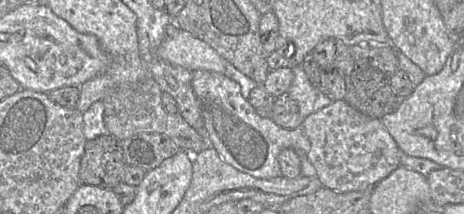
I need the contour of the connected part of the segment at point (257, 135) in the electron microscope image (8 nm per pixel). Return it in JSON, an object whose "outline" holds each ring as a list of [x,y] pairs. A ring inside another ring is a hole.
{"outline":[[[206,70],[195,71],[192,74],[192,87],[202,104],[202,118],[208,146],[212,146],[225,162],[253,177],[271,179],[282,176],[278,155],[286,148],[305,153],[315,167],[323,187],[338,192],[374,187],[400,166],[399,147],[381,120],[362,114],[344,99],[333,101],[329,106],[314,111],[296,128],[286,129],[277,125],[272,118],[258,115],[248,99],[242,96],[239,83],[226,74]]]}

